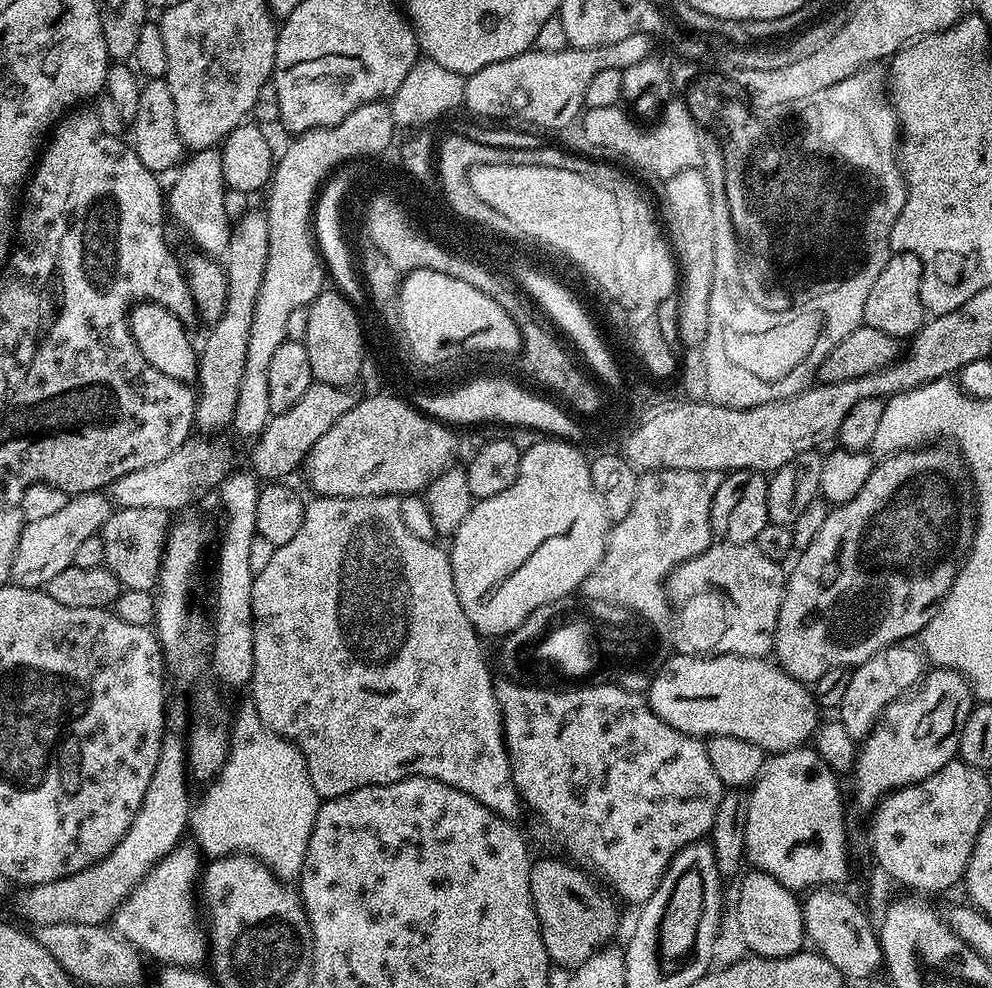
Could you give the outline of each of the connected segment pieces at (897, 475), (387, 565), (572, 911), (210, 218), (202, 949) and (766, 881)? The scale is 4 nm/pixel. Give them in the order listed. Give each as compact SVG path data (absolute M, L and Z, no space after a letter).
M925 446L883 457L873 467L870 478L866 478L862 490L858 490L858 494L850 498L850 502L835 505L829 511L826 522L822 522L822 530L814 534L814 542L810 542L810 546L803 548L795 557L796 565L793 566L792 572L790 568L784 582L782 610L778 610L778 626L772 643L775 663L779 664L786 674L790 674L805 686L811 686L818 678L822 678L822 674L826 674L826 670L852 668L866 662L884 648L889 648L891 644L907 641L909 639L907 636L919 637L930 622L930 618L934 618L936 609L940 607L944 595L950 590L962 561L972 551L972 542L976 538L976 502L970 473L959 451L952 449L951 452L948 448L951 447Z
M316 496L309 499L304 506L304 517L302 526L298 534L286 546L274 548L273 557L270 562L263 567L262 572L254 575L254 586L252 587L252 629L254 630L254 670L252 671L252 683L250 685L250 702L256 708L258 718L272 732L284 736L295 744L296 749L303 754L304 761L310 774L310 782L314 782L314 790L324 800L329 800L342 794L350 794L350 790L358 790L362 786L374 786L375 784L393 784L399 780L409 780L412 776L425 776L434 778L438 782L446 782L446 786L454 786L454 790L462 790L462 794L470 794L482 806L486 806L494 814L498 814L503 820L519 821L520 808L522 812L522 801L520 792L516 788L516 783L512 777L512 767L508 757L508 747L504 745L504 719L500 717L500 703L496 701L496 686L494 675L488 669L488 660L484 657L484 648L481 637L478 635L476 628L466 618L466 610L462 610L462 602L458 602L458 590L454 590L454 574L452 573L452 561L449 553L439 548L439 543L417 538L415 534L410 534L409 528L402 523L402 510L400 502L394 496L363 496L362 498L342 498L341 496Z
M533 859L530 894L549 961L553 965L575 966L589 960L611 941L608 939L620 924L620 912L616 909L617 901L611 895L603 896L601 885L583 867L571 868L569 861L564 860Z
M216 148L192 152L179 165L175 173L176 181L168 192L168 212L176 219L177 226L200 247L201 253L213 258L219 257L226 250L233 225L224 205L226 185L222 164L222 158Z
M188 842L181 843L173 852L162 857L116 911L115 934L145 957L153 956L154 959L160 960L161 965L173 964L182 968L199 969L208 959L208 937L201 921L200 924L196 921L202 916L198 907L198 881L202 875L200 860L202 861L201 853Z
M745 871L740 882L740 893L736 896L736 924L747 951L766 958L786 958L801 951L806 944L801 897L765 872Z

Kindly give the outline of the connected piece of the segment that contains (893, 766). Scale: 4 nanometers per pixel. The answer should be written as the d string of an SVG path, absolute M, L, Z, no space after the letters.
M933 667L923 677L919 687L901 696L880 715L880 719L872 727L872 733L864 737L859 745L854 767L857 802L875 806L888 793L897 792L900 788L922 782L926 778L938 774L938 770L942 770L942 766L957 759L962 738L962 726L966 726L966 718L973 706L972 687L968 685L965 676L949 668Z

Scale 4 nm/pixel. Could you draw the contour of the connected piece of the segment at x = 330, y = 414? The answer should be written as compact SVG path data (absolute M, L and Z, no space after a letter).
M315 381L290 410L275 413L268 421L263 434L253 443L254 448L250 454L253 473L263 481L276 482L287 479L287 475L295 468L297 471L314 442L322 438L338 418L353 408L356 398L350 393L349 389Z

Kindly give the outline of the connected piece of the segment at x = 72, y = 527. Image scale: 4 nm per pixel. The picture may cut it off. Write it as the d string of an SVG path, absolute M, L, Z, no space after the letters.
M103 491L81 492L73 495L53 515L42 518L39 522L25 523L18 538L18 546L12 559L11 583L23 588L43 589L62 570L73 567L72 559L78 546L84 539L97 535L100 527L112 517L114 505Z

